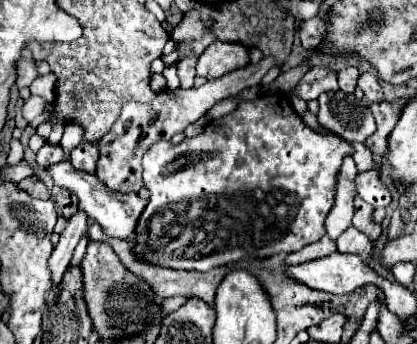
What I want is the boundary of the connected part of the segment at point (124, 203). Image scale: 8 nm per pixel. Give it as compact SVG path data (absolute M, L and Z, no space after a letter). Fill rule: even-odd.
M58 162L52 168L48 168L48 174L54 178L54 184L62 186L62 188L70 188L74 190L74 194L80 200L80 210L86 212L90 224L96 222L102 226L104 234L108 234L110 238L118 238L118 240L134 240L134 228L138 222L138 216L144 212L146 204L148 204L148 196L146 192L130 192L130 194L122 194L122 192L112 192L108 186L104 186L94 174L86 174L80 170L74 170L72 164L66 162Z

